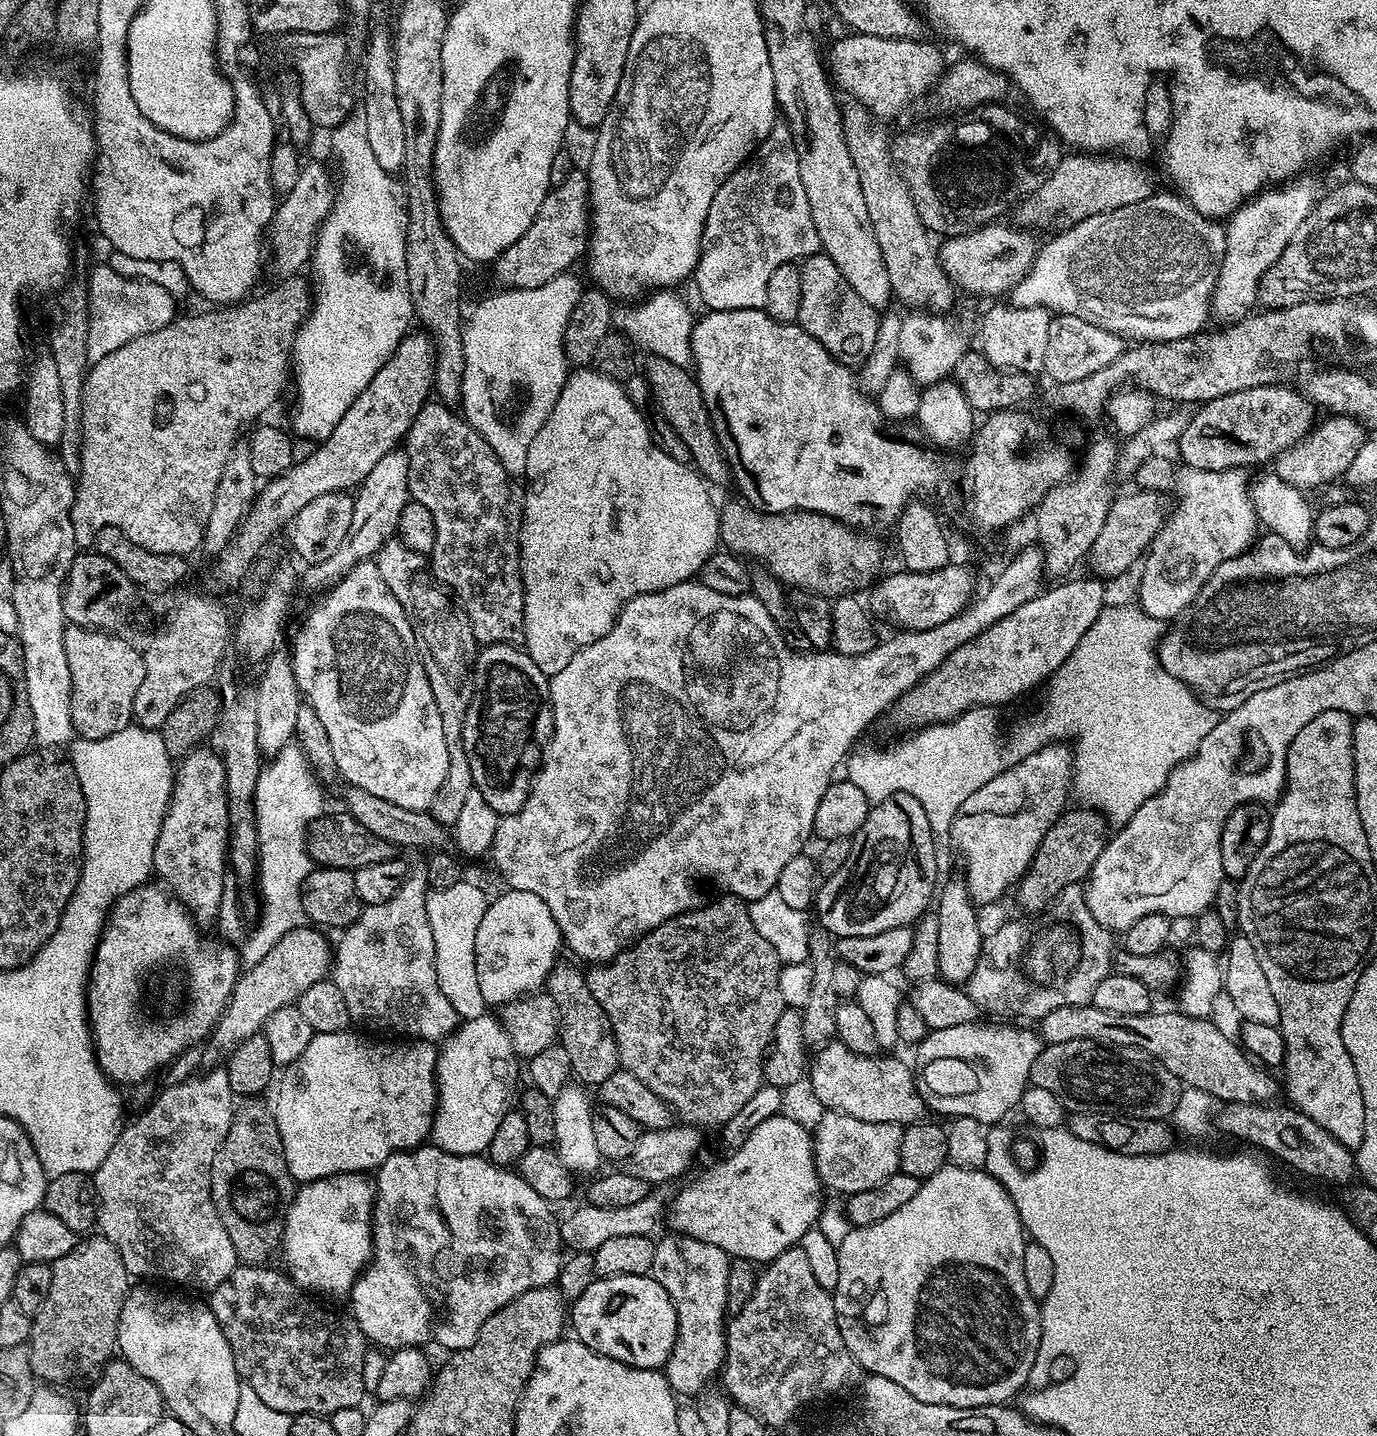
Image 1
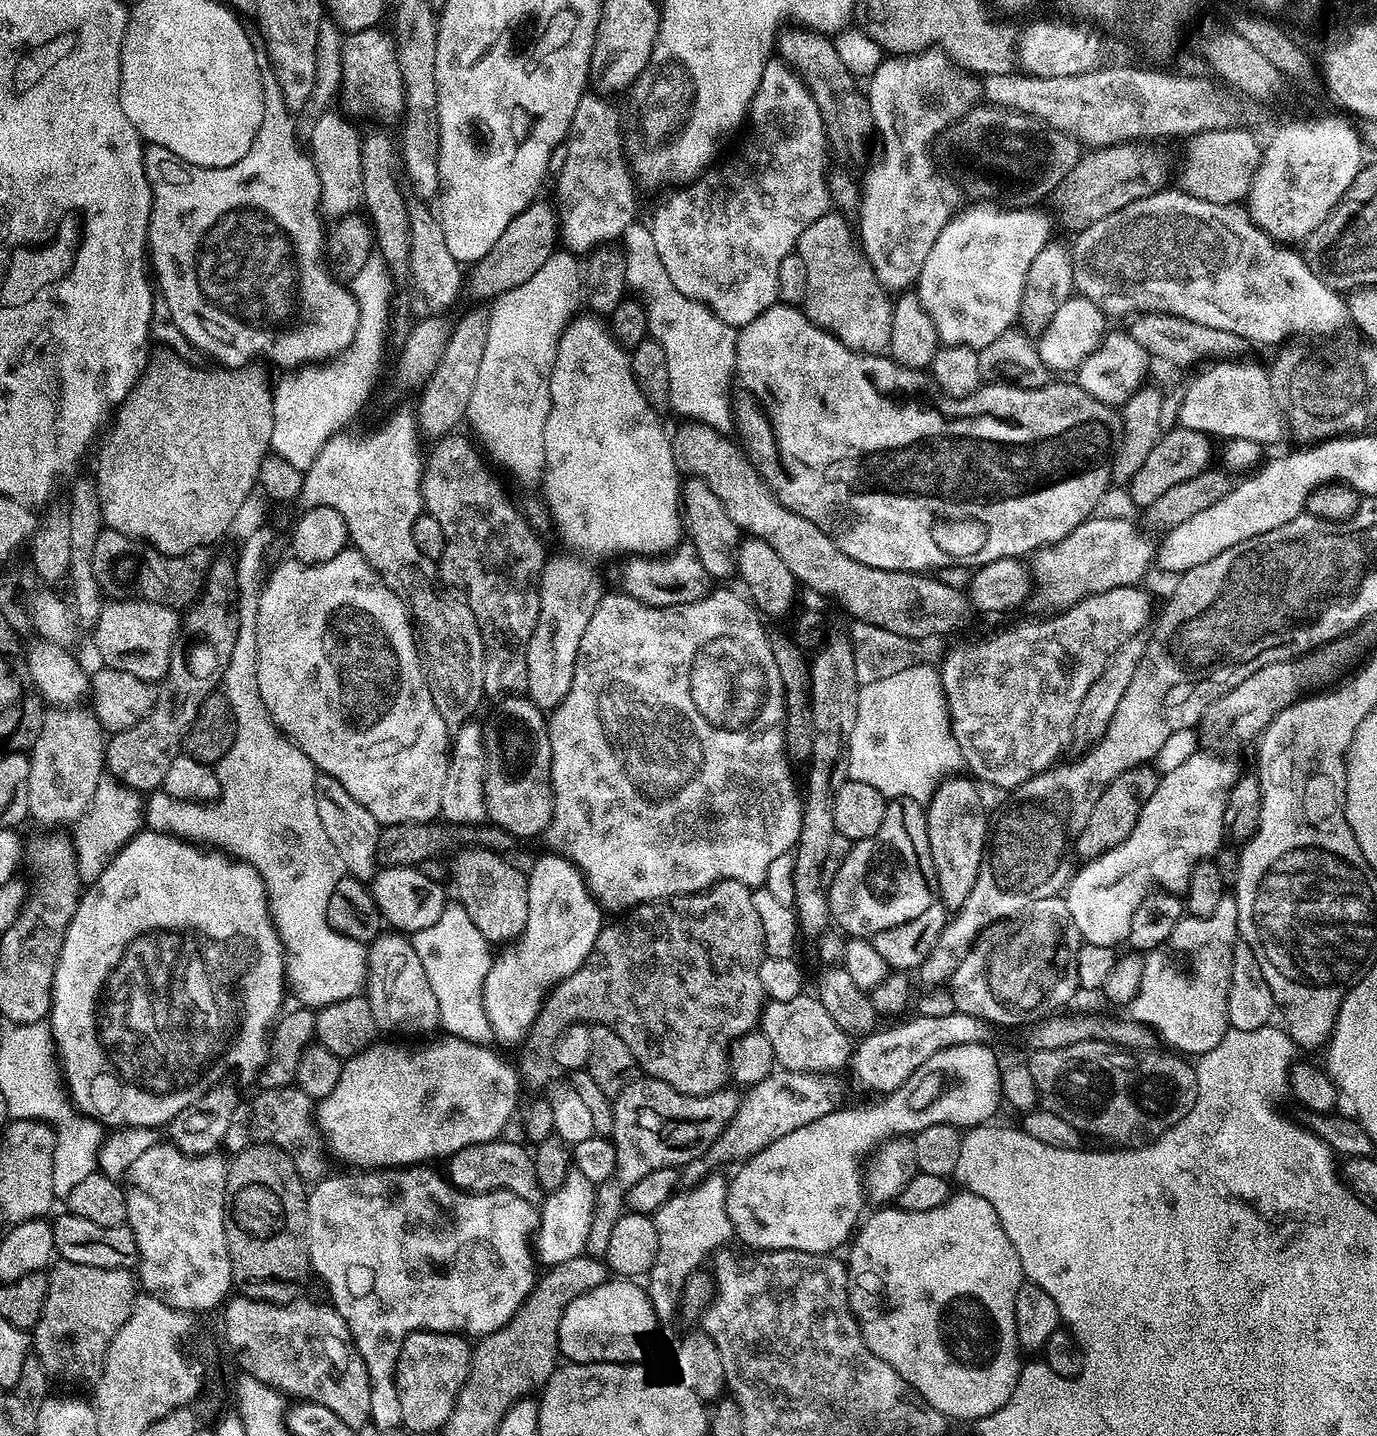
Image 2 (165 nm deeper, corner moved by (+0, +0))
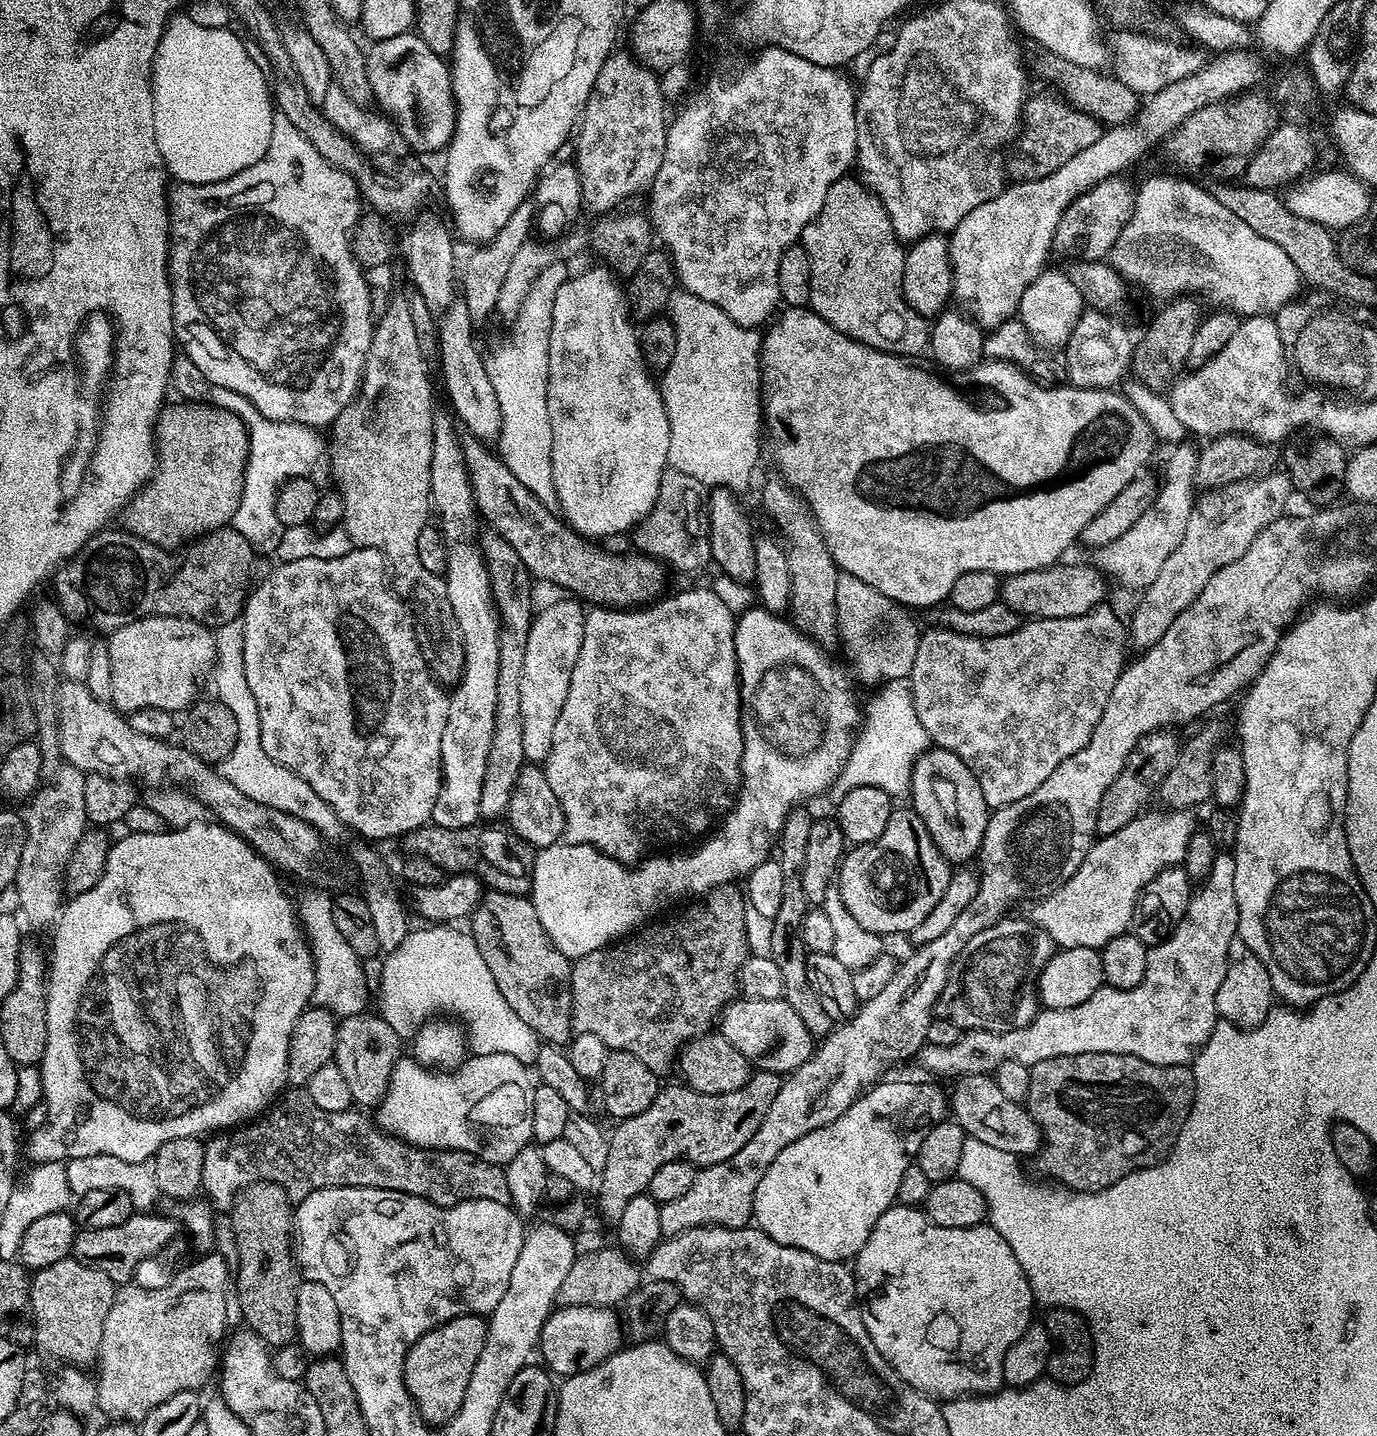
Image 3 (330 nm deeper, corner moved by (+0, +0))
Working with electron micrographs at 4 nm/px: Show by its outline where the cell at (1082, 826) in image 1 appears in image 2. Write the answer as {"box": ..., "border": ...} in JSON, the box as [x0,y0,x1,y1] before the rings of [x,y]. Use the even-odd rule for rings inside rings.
{"box":[1074,770,1158,862],"border":[[[1133,770],[1123,772],[1118,778],[1114,778],[1102,790],[1102,794],[1092,803],[1090,814],[1086,818],[1085,825],[1074,836],[1074,852],[1081,856],[1081,861],[1087,862],[1106,854],[1114,846],[1118,846],[1134,830],[1138,818],[1142,814],[1142,806],[1154,794],[1158,783],[1155,771]]]}

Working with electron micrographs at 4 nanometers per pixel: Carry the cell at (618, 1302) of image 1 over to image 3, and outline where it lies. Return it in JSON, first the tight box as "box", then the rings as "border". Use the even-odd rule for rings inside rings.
{"box":[538,1306,622,1378],"border":[[[560,1306],[553,1310],[542,1326],[538,1345],[538,1356],[545,1360],[541,1361],[546,1365],[548,1371],[557,1377],[567,1378],[598,1366],[603,1360],[619,1352],[622,1347],[622,1320],[614,1313],[612,1308],[595,1308],[594,1306]]]}

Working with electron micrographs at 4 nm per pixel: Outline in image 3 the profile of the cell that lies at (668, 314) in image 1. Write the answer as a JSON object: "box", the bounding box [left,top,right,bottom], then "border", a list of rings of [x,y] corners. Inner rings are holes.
{"box":[662,290,762,490],"border":[[[683,290],[668,297],[667,315],[676,327],[678,342],[674,358],[662,374],[662,395],[670,422],[669,465],[682,474],[690,474],[701,486],[719,486],[741,490],[752,480],[752,471],[760,460],[762,440],[762,385],[760,383],[760,328],[744,328],[721,308]]]}

